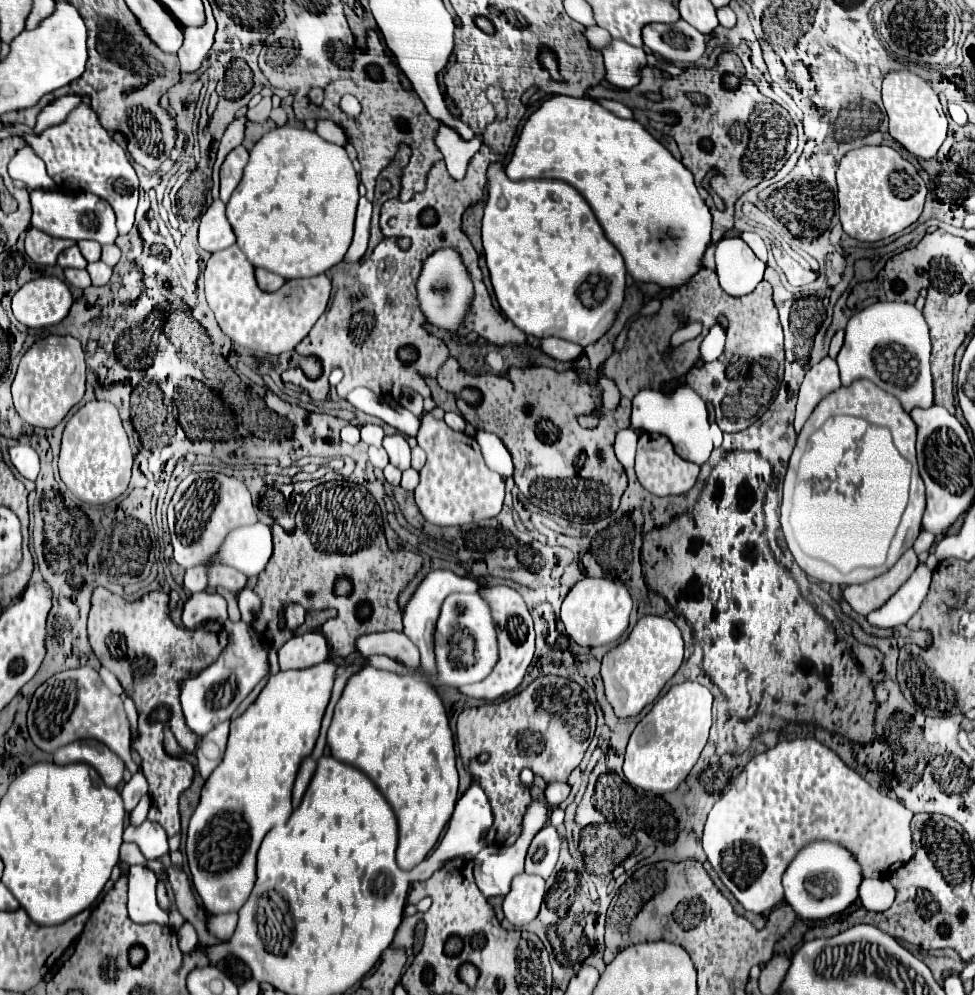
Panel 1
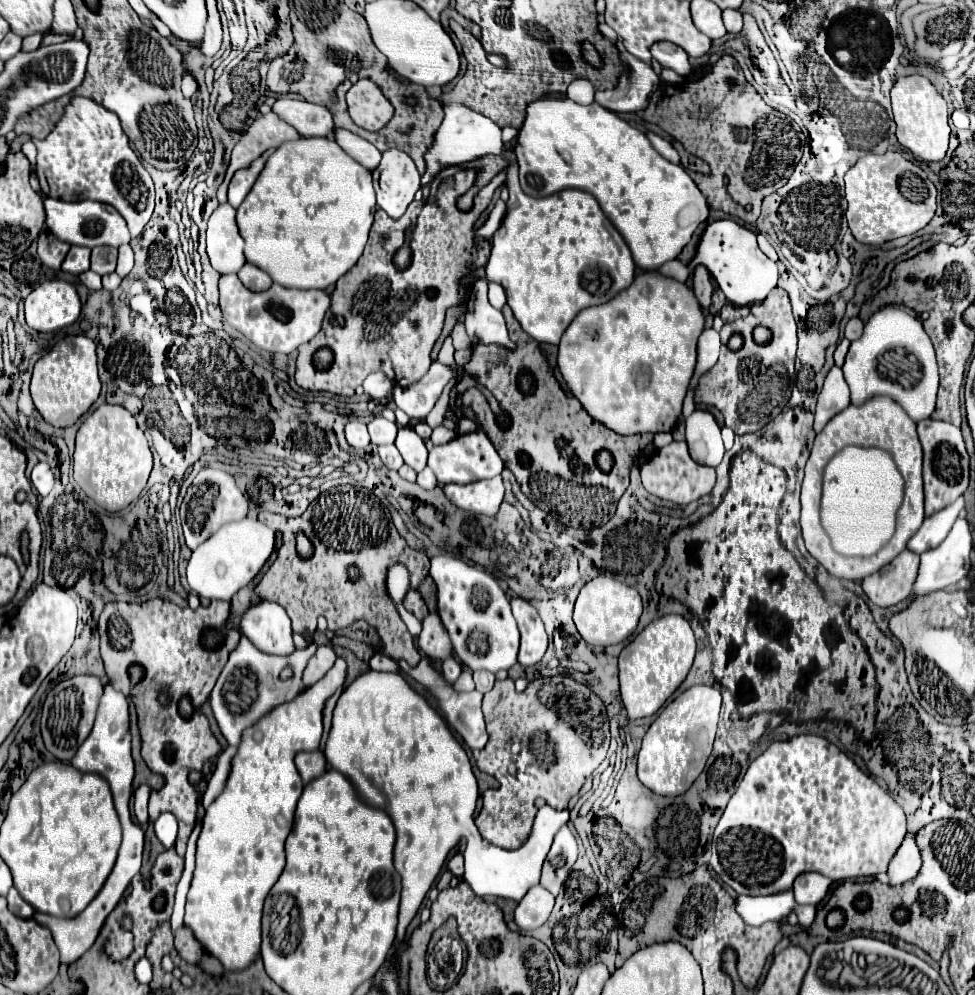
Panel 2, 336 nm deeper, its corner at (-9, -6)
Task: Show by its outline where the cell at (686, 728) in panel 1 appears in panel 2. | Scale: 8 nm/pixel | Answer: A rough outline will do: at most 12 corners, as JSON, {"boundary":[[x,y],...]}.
{"boundary":[[693,686],[651,724],[639,780],[661,796],[705,768],[721,692]]}

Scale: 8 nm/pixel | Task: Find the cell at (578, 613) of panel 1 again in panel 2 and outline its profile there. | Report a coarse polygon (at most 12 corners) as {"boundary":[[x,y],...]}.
{"boundary":[[611,574],[581,588],[573,620],[587,644],[625,642],[641,596]]}

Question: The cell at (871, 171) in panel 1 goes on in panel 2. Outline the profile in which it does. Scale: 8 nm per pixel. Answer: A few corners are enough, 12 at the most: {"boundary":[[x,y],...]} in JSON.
{"boundary":[[899,152],[845,174],[847,222],[861,244],[915,234],[937,190]]}

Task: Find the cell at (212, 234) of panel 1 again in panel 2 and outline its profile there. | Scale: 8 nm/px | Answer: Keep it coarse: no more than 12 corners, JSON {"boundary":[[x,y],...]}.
{"boundary":[[219,204],[207,226],[207,254],[219,274],[245,264],[235,208]]}

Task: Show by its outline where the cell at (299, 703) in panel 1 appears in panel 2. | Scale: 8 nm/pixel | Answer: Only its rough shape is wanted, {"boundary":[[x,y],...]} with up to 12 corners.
{"boundary":[[333,668],[243,732],[205,810],[185,926],[227,972],[261,954]]}

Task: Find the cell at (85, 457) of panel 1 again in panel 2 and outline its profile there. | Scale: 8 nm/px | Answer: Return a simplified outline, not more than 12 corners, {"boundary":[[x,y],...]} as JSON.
{"boundary":[[123,406],[77,432],[73,478],[109,513],[143,492],[153,456]]}

